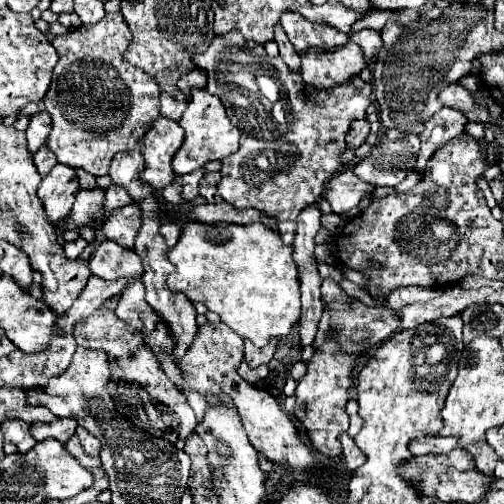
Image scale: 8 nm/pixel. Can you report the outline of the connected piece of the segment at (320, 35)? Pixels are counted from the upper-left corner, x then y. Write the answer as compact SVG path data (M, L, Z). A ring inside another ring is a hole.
M282 12L280 24L290 38L290 42L298 48L298 52L304 52L310 46L316 48L338 48L348 42L348 36L338 32L336 28L330 28L326 24L314 24L306 20L300 12Z

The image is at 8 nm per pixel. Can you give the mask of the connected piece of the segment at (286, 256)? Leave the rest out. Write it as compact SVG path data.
M262 222L240 224L182 224L182 236L178 244L168 252L168 260L174 264L174 272L168 284L174 292L182 292L192 302L202 302L210 312L216 312L224 324L228 324L238 336L252 340L256 346L266 346L270 338L286 336L300 320L300 278L294 264L294 248L284 244L280 234Z

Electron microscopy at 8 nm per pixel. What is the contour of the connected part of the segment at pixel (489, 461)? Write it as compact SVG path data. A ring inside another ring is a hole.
M476 442L476 444L470 444L466 448L472 456L474 456L474 462L478 466L478 470L486 476L492 476L494 474L494 464L498 460L496 452L488 446L488 442Z

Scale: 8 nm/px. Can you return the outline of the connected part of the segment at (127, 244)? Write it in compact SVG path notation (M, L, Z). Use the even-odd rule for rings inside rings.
M128 204L108 216L106 224L102 226L102 234L106 240L112 240L124 248L132 248L140 224L142 220L138 216L138 208L134 208L134 204Z

